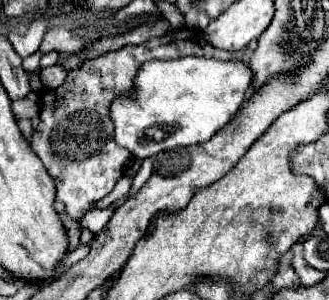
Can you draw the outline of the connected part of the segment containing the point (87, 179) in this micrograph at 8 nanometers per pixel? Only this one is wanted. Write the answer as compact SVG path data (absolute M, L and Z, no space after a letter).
M181 27L175 31L169 31L167 35L159 37L159 39L149 39L147 43L141 45L125 45L119 51L101 55L93 61L85 61L81 67L71 69L67 73L67 79L61 87L57 89L47 89L43 87L43 91L39 95L43 95L41 101L41 113L39 113L39 127L31 137L31 147L33 151L39 155L39 159L43 161L43 165L47 167L47 173L55 177L55 187L57 187L57 201L61 201L67 209L67 215L75 221L79 221L85 213L95 209L95 203L101 201L103 197L107 197L115 183L123 177L123 169L125 165L131 163L133 155L131 151L119 147L115 143L115 135L113 135L113 121L109 117L109 107L111 101L115 97L131 97L135 91L135 75L139 71L139 67L151 59L179 59L179 57L187 57L187 55L203 55L203 57L211 57L211 59L225 59L225 61L235 61L235 59L243 59L243 53L229 53L229 51L219 51L213 45L209 45L203 37L195 37L195 35L203 35L201 31L189 29L189 27Z

